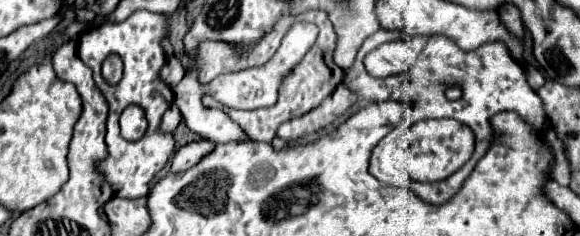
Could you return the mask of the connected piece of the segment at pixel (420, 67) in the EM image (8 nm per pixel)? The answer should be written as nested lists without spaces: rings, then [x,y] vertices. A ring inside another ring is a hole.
[[[376,31],[370,39],[364,41],[364,45],[360,47],[358,55],[356,55],[356,61],[352,65],[352,69],[346,71],[346,77],[342,83],[346,83],[348,89],[354,89],[354,93],[358,93],[362,99],[368,99],[368,101],[388,101],[388,99],[398,99],[400,95],[400,101],[406,101],[406,99],[412,99],[414,101],[414,107],[408,111],[408,115],[404,117],[404,121],[386,137],[386,141],[394,139],[394,137],[400,137],[404,135],[404,131],[422,121],[422,119],[456,119],[460,123],[464,123],[466,127],[470,127],[474,131],[474,137],[476,138],[474,155],[472,159],[462,165],[456,173],[452,173],[448,179],[432,185],[432,183],[416,183],[406,171],[384,171],[384,167],[380,167],[380,157],[372,157],[370,161],[370,173],[380,179],[382,183],[390,183],[390,185],[396,185],[396,187],[408,187],[412,191],[418,193],[418,197],[422,197],[424,201],[428,203],[442,203],[442,201],[448,201],[462,185],[462,181],[470,175],[470,171],[474,169],[476,161],[486,153],[486,149],[489,149],[492,139],[494,139],[494,131],[492,131],[492,125],[490,125],[490,117],[498,111],[518,111],[530,125],[534,125],[536,129],[542,129],[546,125],[546,113],[544,113],[544,107],[542,107],[542,99],[538,97],[538,93],[530,87],[524,67],[515,59],[510,57],[508,49],[502,45],[502,43],[488,43],[488,45],[482,45],[478,47],[476,51],[462,51],[458,49],[450,39],[446,37],[430,37],[430,47],[426,45],[429,37],[419,37],[418,41],[422,42],[416,44],[416,37],[411,37],[410,41],[404,41],[410,49],[416,51],[416,63],[406,71],[406,73],[400,73],[398,77],[388,77],[388,79],[374,79],[372,75],[366,73],[364,69],[364,57],[366,53],[370,53],[372,49],[376,49],[378,45],[386,43],[386,41],[392,41],[392,39],[406,39],[408,35],[404,33],[396,33],[396,31]],[[448,87],[460,87],[464,97],[458,99],[458,101],[446,101],[444,97],[444,91]]]

